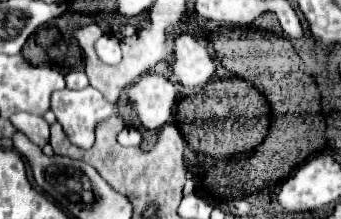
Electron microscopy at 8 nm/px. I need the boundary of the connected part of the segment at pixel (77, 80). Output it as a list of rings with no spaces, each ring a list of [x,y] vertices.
[[[73,70],[65,76],[67,80],[67,88],[73,88],[73,90],[79,90],[79,88],[85,88],[89,86],[89,80],[87,80],[87,74],[81,72],[81,70]]]

